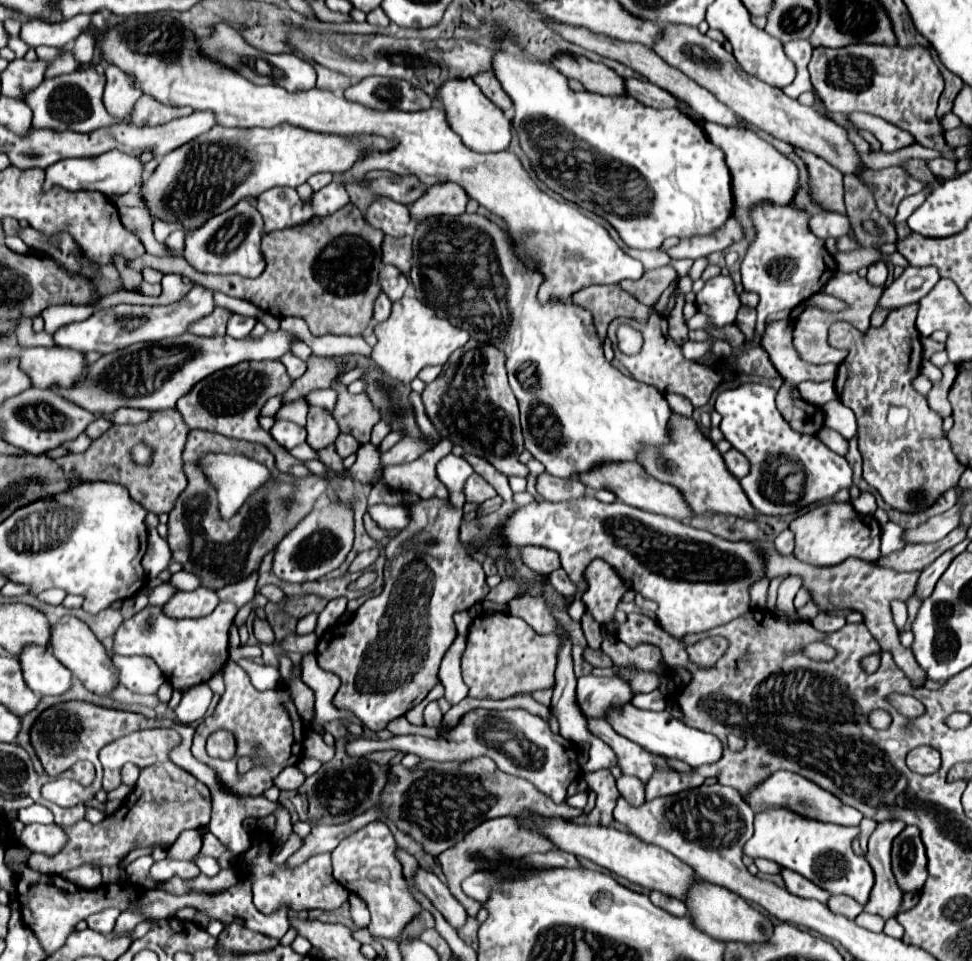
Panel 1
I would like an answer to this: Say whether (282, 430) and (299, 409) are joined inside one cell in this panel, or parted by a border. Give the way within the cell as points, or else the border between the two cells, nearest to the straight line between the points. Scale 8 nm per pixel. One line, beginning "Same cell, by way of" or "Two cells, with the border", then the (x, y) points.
Two cells, with the border (275, 419), (289, 420), (290, 422), (295, 422), (296, 424), (298, 424), (298, 426), (303, 426), (305, 428)

